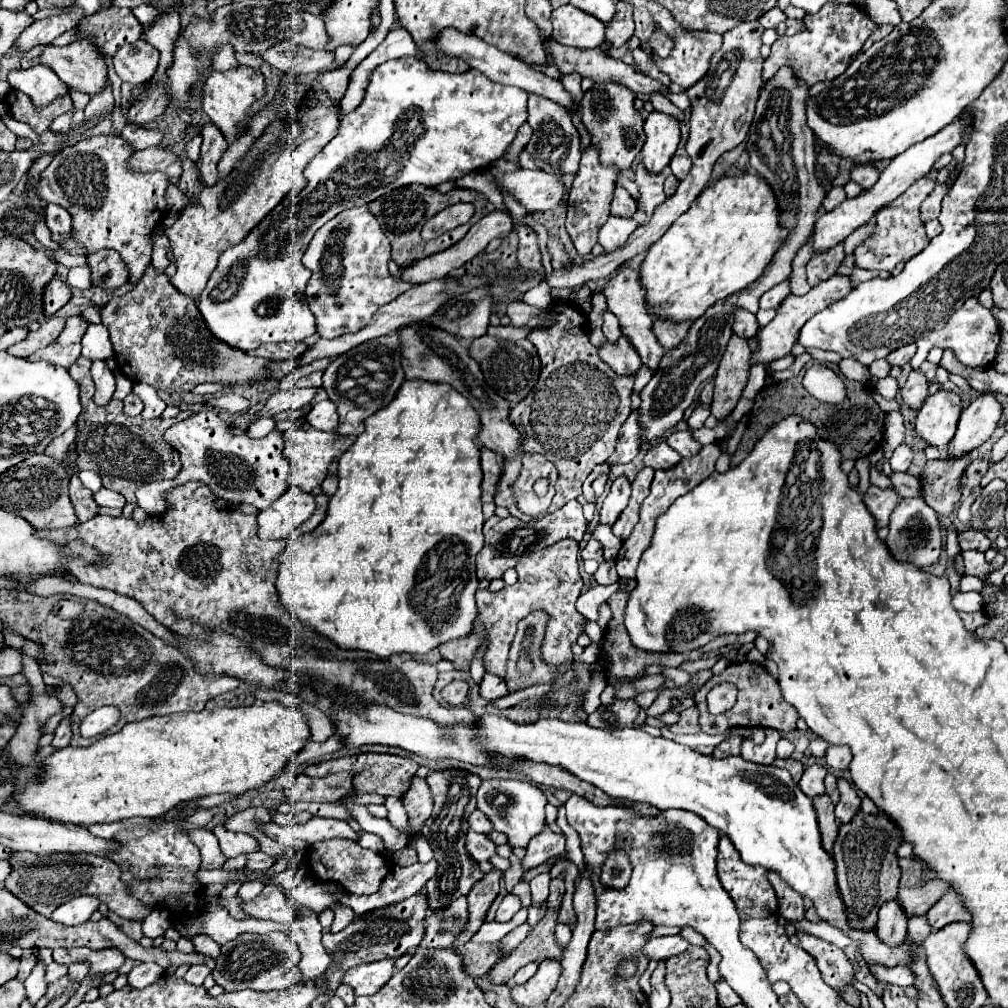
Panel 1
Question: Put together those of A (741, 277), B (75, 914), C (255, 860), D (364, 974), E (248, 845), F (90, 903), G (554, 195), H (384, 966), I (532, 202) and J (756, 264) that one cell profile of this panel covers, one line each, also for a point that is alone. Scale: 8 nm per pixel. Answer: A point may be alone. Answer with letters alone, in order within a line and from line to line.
A J
B F
C
D H
E
G I

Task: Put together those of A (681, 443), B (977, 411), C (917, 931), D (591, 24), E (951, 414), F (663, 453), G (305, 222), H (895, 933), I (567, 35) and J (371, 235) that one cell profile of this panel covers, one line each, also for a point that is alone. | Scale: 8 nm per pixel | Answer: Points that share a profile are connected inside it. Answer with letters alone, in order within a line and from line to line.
A
B
C
D I
E
F
G
H
J

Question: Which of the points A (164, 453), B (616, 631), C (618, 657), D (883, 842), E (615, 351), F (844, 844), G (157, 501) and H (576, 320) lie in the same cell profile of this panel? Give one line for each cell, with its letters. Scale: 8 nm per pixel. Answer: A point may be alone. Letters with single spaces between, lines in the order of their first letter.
A
B C
D F
E
G
H

